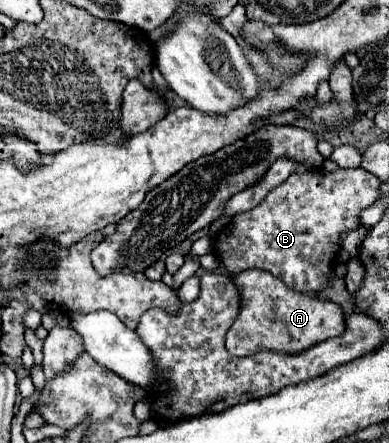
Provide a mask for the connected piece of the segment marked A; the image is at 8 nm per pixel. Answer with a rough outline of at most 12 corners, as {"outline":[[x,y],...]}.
{"outline":[[267,271],[233,277],[225,347],[299,353],[343,333],[331,301]]}

